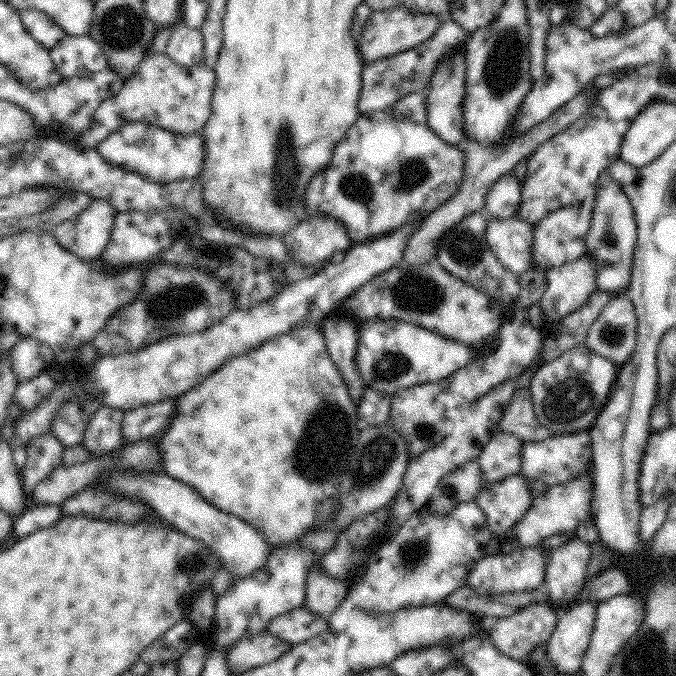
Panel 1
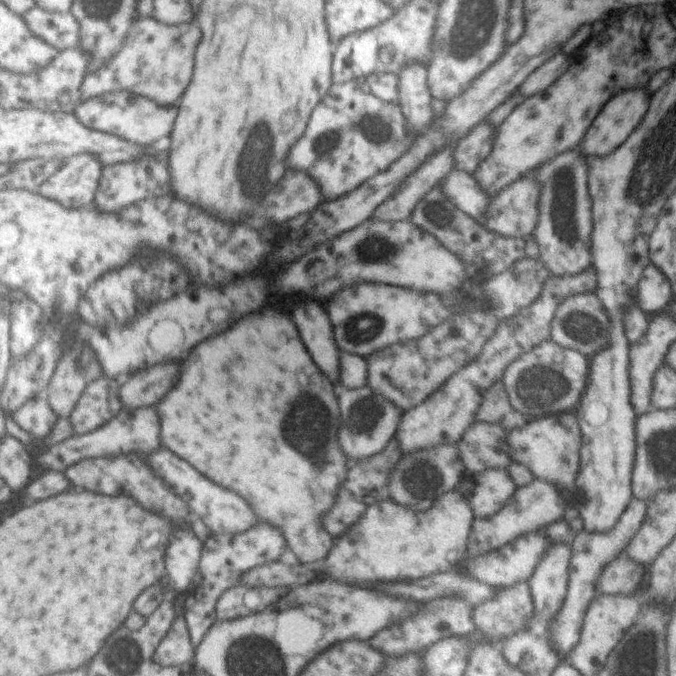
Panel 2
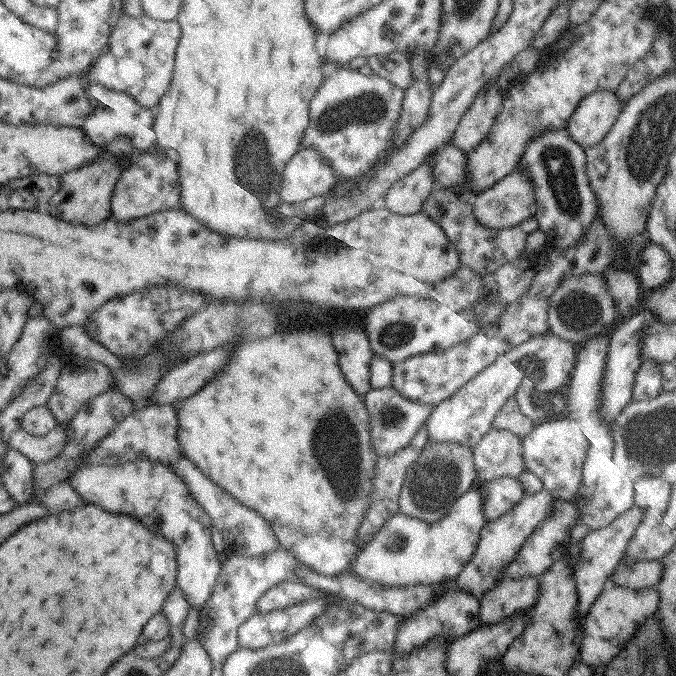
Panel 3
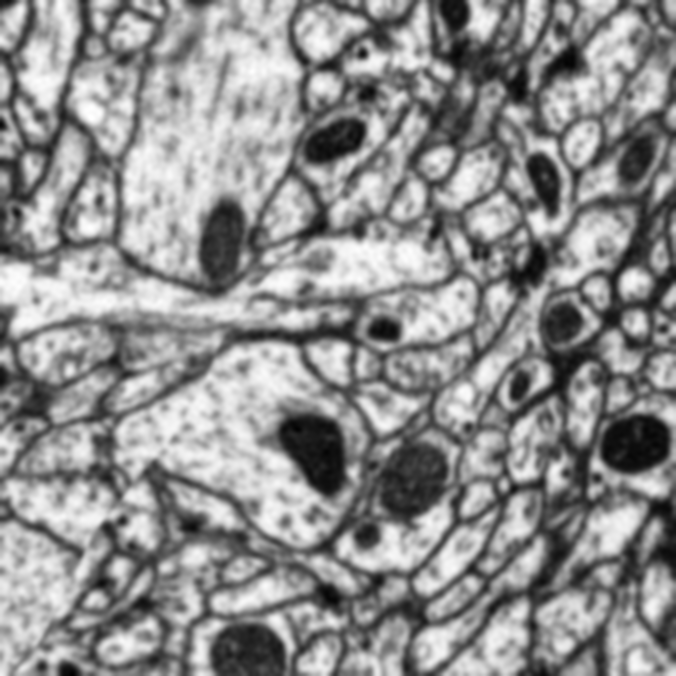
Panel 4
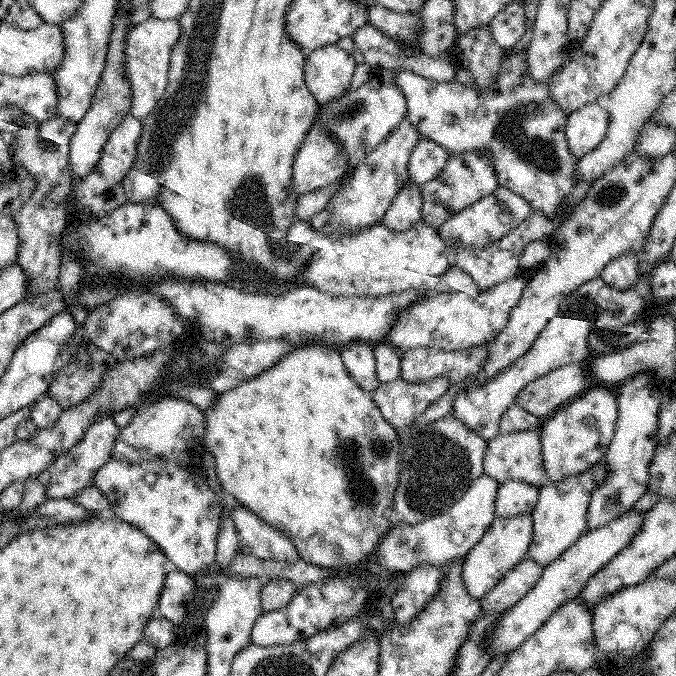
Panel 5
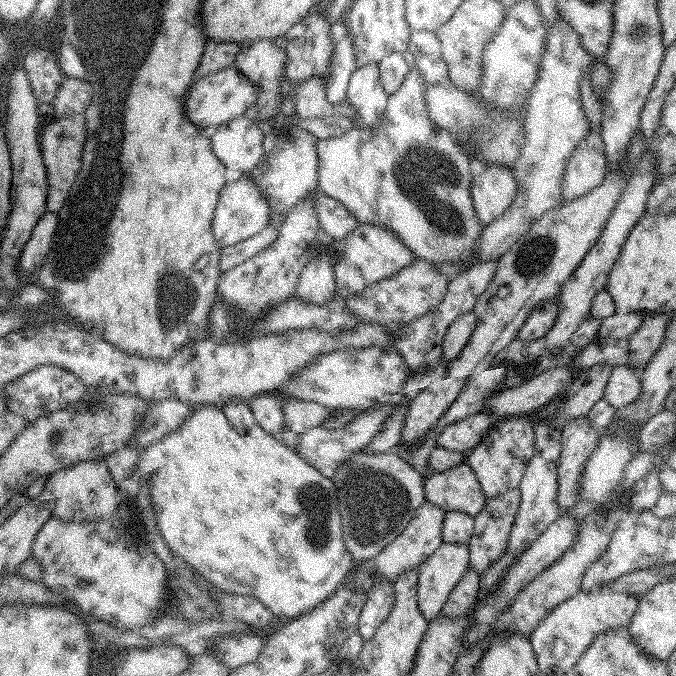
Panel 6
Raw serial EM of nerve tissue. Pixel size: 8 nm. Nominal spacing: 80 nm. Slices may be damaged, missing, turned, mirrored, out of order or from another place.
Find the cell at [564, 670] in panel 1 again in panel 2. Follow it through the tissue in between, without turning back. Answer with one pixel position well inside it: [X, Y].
[590, 554]

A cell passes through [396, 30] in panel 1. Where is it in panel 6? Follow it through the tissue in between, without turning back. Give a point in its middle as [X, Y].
[214, 100]

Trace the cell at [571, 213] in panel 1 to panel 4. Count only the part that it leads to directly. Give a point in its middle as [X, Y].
[498, 216]

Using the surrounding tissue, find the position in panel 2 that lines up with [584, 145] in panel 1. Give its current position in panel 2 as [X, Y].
[566, 100]

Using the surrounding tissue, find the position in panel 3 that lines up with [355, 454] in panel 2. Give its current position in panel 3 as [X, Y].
[373, 460]

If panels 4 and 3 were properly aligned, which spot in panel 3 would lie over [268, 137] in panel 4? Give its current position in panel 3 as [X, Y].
[286, 104]

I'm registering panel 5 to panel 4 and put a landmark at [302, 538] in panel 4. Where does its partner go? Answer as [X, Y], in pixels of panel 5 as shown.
[336, 555]

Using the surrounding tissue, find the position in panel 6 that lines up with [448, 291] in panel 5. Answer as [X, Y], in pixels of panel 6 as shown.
[332, 345]

